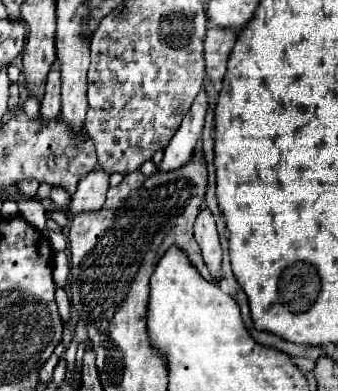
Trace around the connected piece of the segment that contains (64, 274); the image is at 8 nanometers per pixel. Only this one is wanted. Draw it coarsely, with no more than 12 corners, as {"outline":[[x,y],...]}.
{"outline":[[57,252],[55,288],[67,288],[69,258]]}

